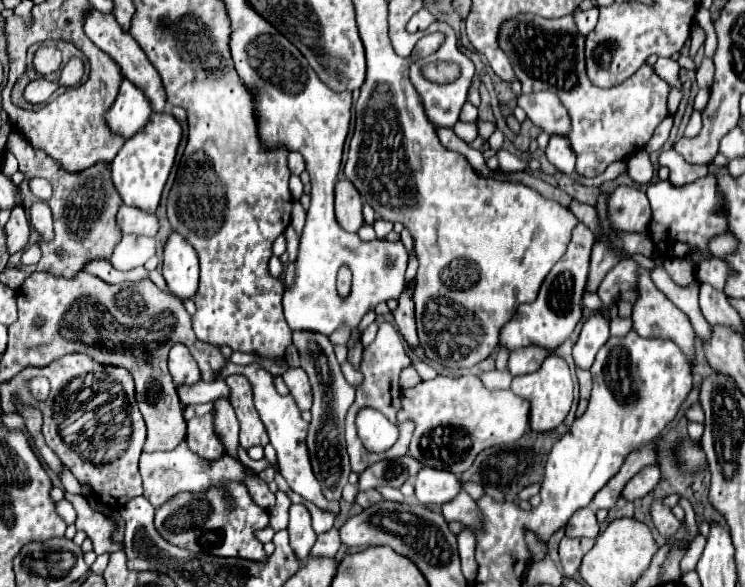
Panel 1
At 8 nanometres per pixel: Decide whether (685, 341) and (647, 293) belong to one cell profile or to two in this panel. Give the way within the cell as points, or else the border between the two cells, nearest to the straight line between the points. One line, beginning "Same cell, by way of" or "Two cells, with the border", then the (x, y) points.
Same cell, by way of (668, 315)

